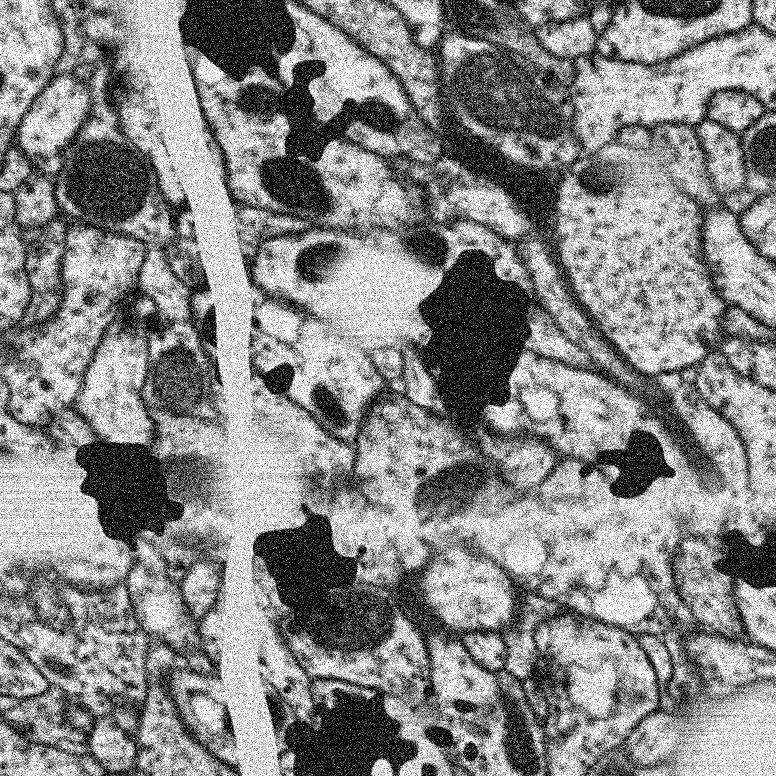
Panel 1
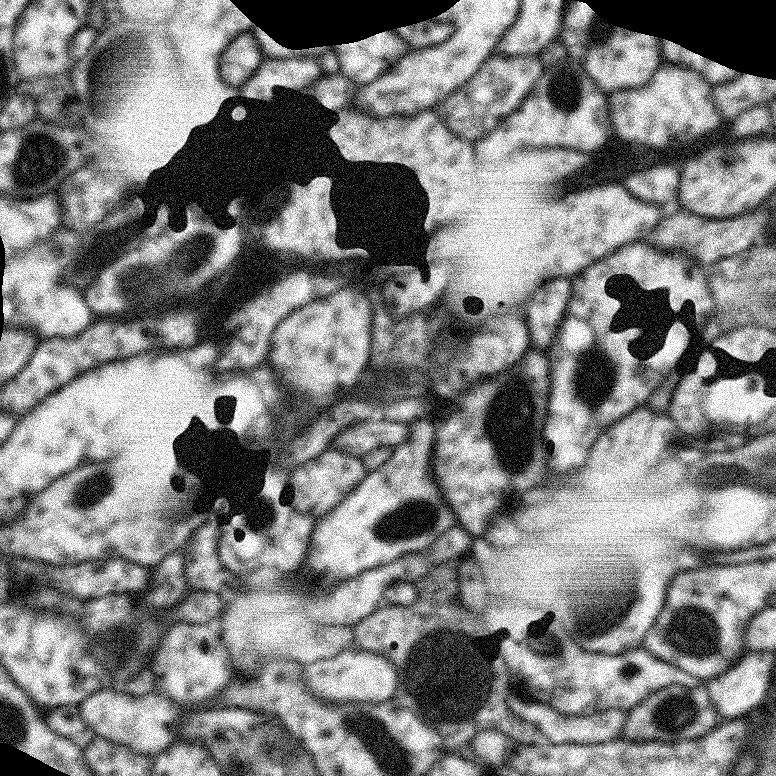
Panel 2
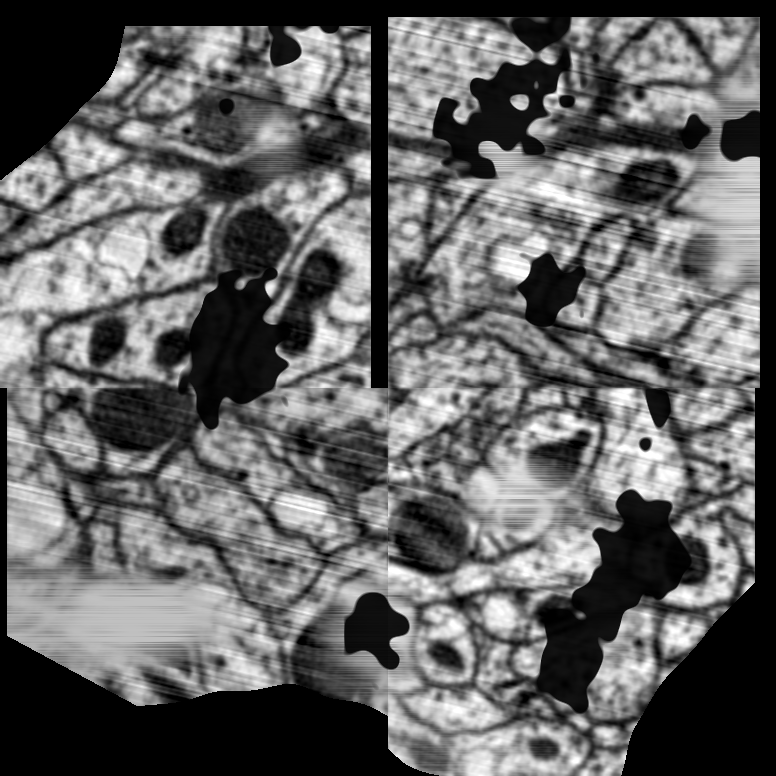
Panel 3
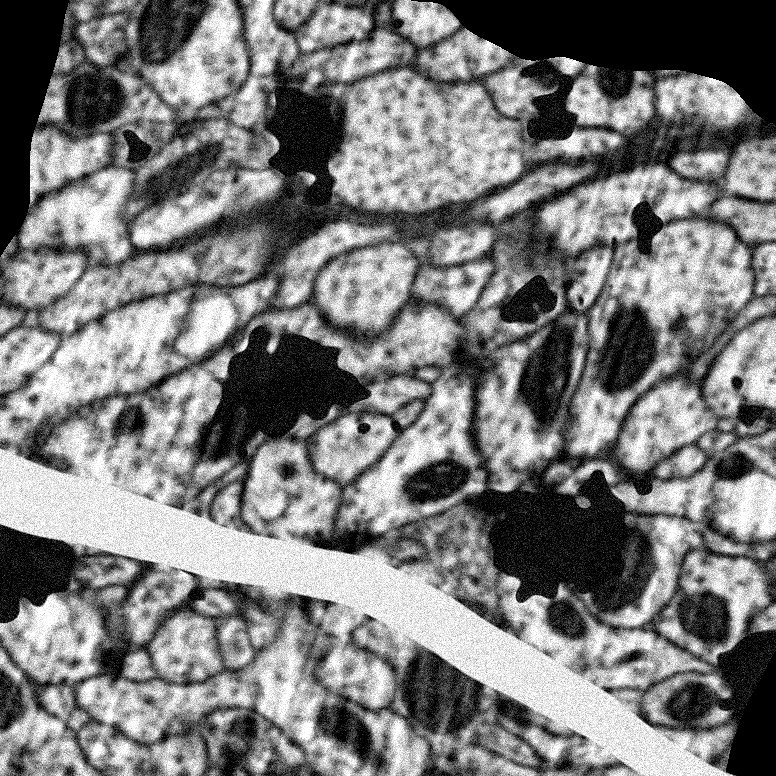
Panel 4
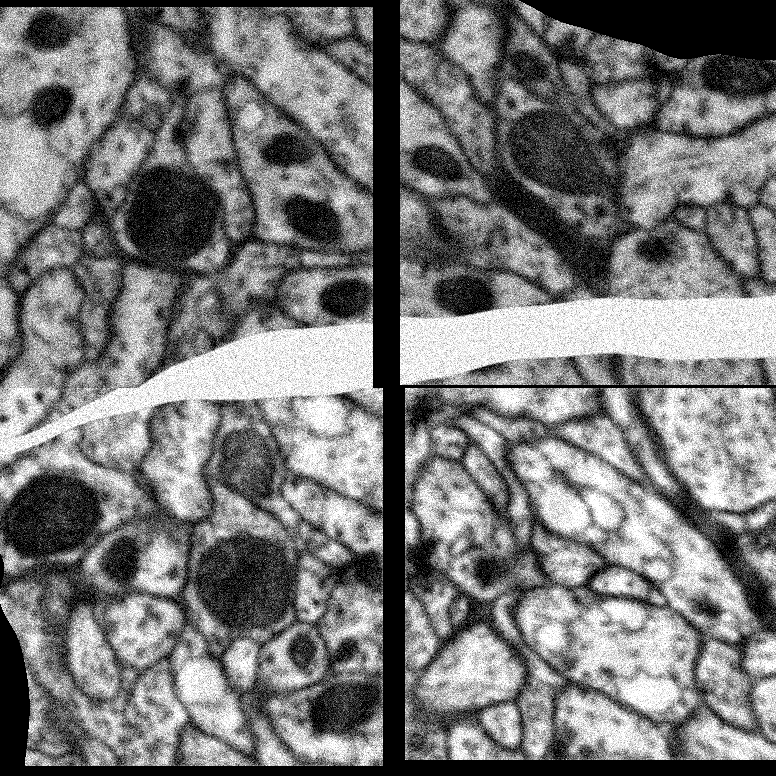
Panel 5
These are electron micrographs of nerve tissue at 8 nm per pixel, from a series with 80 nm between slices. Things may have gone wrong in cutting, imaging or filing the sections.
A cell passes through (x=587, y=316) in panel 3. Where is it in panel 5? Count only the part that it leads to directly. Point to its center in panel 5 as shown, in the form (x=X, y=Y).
(x=567, y=563)

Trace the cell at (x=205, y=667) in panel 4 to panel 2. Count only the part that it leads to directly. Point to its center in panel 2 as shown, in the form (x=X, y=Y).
(x=192, y=662)

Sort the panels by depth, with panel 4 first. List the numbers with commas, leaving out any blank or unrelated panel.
4, 2, 1, 5, 3

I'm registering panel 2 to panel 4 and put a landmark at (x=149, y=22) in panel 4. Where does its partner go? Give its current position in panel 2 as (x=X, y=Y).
(x=96, y=72)

